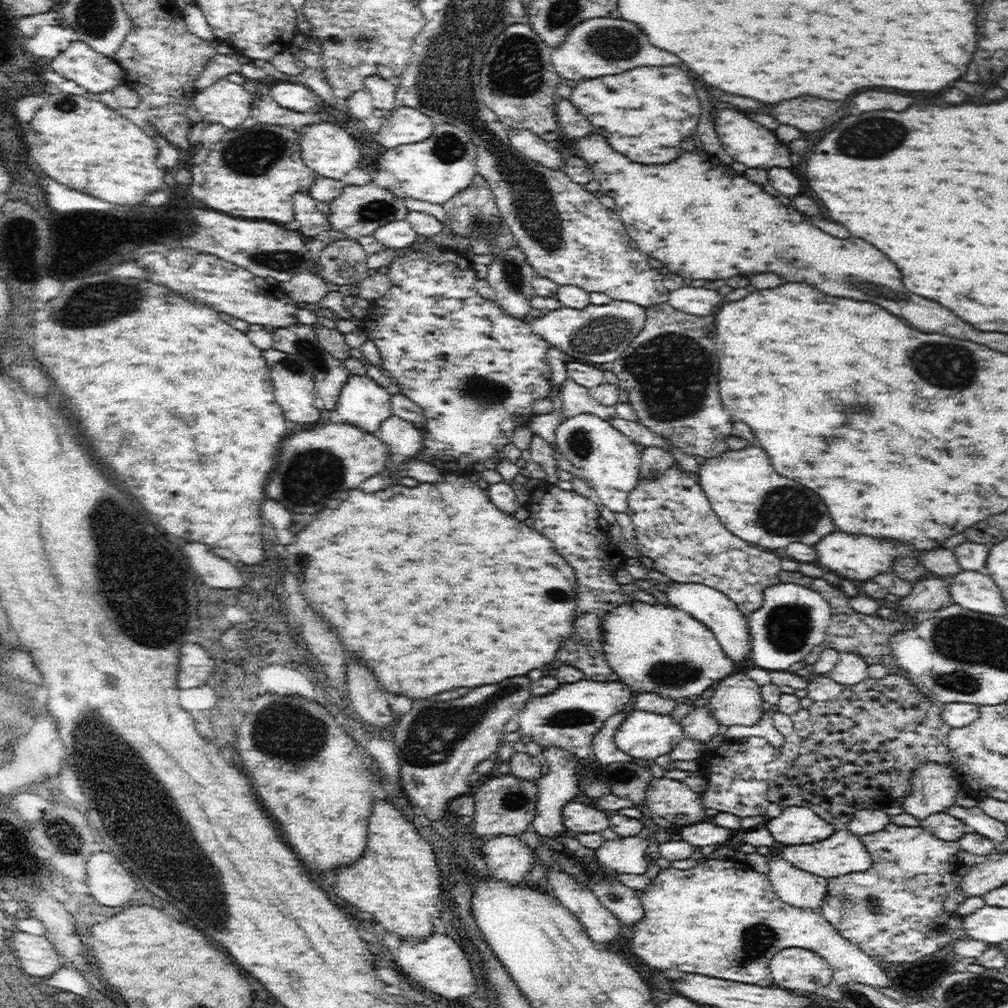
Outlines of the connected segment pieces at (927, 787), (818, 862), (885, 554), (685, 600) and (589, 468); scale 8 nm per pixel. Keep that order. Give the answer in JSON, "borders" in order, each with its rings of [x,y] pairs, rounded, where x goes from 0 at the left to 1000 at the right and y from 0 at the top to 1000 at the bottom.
{"borders":[[[[917,756],[905,770],[903,786],[894,794],[897,806],[918,819],[924,808],[937,806],[947,798],[952,778],[943,759]]],[[[839,820],[829,821],[821,831],[806,837],[779,838],[774,849],[789,860],[812,869],[816,869],[822,874],[833,873],[836,868],[846,865],[858,864],[865,857],[863,844],[859,842],[853,830]]],[[[825,528],[825,530],[817,532],[817,536],[813,536],[810,540],[810,546],[812,546],[810,558],[815,558],[817,562],[821,562],[821,565],[827,565],[844,576],[865,575],[869,569],[883,567],[886,556],[890,552],[907,553],[911,557],[914,551],[914,548],[908,548],[904,542],[888,538],[888,536],[873,536],[864,532],[845,532],[840,528]]],[[[661,574],[660,576],[664,579],[662,592],[665,599],[699,619],[715,639],[720,651],[723,651],[728,659],[736,659],[738,655],[743,653],[746,634],[744,634],[742,614],[740,610],[736,610],[736,606],[732,605],[732,600],[728,596],[710,583],[698,579],[673,578]]],[[[580,409],[556,420],[551,427],[551,438],[560,453],[570,463],[579,466],[588,481],[593,496],[605,507],[621,508],[625,487],[635,474],[637,443],[625,437],[603,418],[589,410]]]]}

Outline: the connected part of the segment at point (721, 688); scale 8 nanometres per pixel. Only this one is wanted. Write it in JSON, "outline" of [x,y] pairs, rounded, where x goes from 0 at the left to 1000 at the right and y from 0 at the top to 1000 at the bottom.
{"outline":[[[726,668],[714,676],[708,688],[700,695],[700,699],[704,701],[704,707],[715,719],[721,721],[727,719],[747,720],[754,715],[758,708],[756,696],[755,682],[748,675],[740,668]]]}

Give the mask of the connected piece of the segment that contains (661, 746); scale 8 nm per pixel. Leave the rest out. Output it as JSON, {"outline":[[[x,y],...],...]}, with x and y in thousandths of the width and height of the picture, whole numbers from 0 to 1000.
{"outline":[[[629,703],[611,724],[609,737],[627,752],[650,753],[664,748],[680,731],[673,709]]]}

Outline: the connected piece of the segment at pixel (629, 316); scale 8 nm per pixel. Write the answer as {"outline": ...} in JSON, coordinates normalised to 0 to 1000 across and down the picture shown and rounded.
{"outline":[[[607,298],[605,302],[585,301],[578,307],[558,304],[544,309],[539,314],[523,317],[530,330],[540,334],[545,343],[560,349],[563,356],[599,361],[622,350],[625,339],[641,321],[641,305],[625,299]]]}

